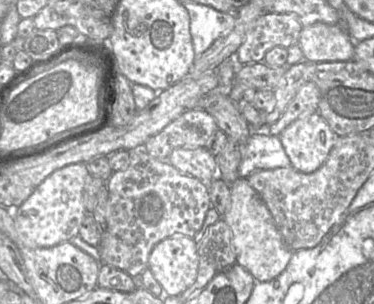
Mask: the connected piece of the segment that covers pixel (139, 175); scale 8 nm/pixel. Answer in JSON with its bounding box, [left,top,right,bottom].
[98,145,211,277]

